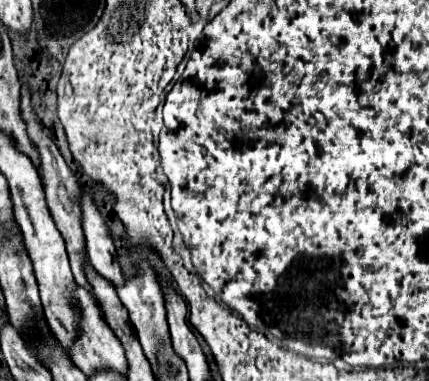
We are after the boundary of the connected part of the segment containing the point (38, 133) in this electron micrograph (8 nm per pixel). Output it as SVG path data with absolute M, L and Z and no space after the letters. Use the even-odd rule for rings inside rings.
M22 85L20 89L20 115L26 123L26 131L28 131L28 137L32 137L30 141L36 145L36 149L40 151L38 153L38 165L42 165L42 187L44 187L44 193L46 193L46 203L48 203L48 209L52 213L52 219L58 227L58 231L62 233L64 241L66 241L66 249L68 249L68 255L70 255L70 265L72 265L72 273L74 273L74 279L86 287L90 293L90 285L86 281L86 275L84 275L84 263L86 263L86 249L84 249L84 233L82 233L82 227L80 227L80 207L76 205L76 193L78 193L78 179L74 175L74 171L66 165L62 153L58 151L54 139L48 135L48 131L42 127L42 123L38 121L36 117L36 111L34 111L34 105L32 105L32 95L30 95L30 89L28 85Z

